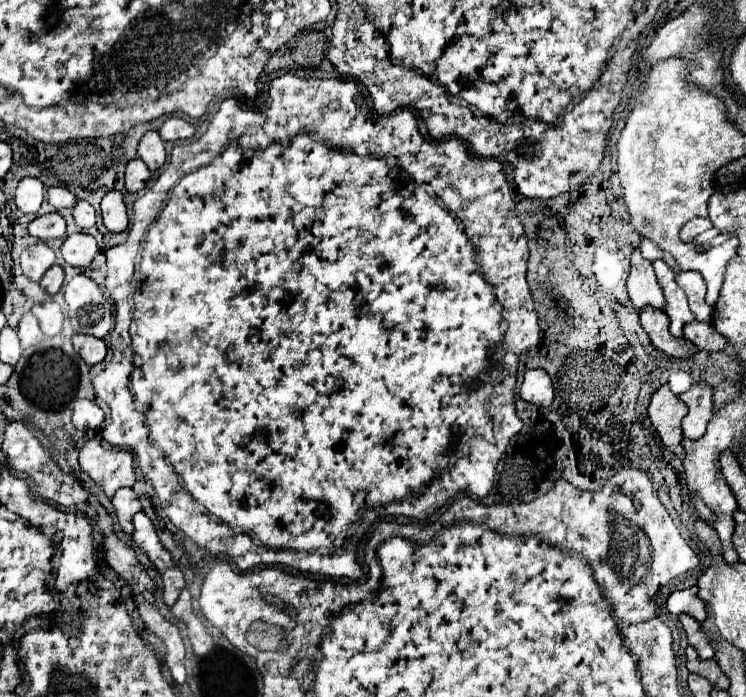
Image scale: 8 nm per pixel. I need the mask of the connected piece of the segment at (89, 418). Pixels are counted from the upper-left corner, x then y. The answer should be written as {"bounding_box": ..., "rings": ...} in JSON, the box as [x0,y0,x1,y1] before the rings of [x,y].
{"bounding_box":[73,400,103,430],"rings":[[[79,400],[75,402],[75,408],[73,408],[73,424],[75,428],[79,430],[87,430],[87,428],[93,428],[97,430],[103,422],[103,410],[91,402],[91,400]]]}

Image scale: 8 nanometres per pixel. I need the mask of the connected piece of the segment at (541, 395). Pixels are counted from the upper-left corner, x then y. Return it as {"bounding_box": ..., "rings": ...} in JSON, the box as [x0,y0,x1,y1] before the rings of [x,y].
{"bounding_box":[519,370,553,406],"rings":[[[527,370],[519,388],[519,398],[537,406],[549,406],[553,402],[553,384],[545,370]]]}

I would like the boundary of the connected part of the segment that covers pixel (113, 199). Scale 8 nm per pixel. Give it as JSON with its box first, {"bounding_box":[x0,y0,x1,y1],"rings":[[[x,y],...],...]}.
{"bounding_box":[101,192,127,232],"rings":[[[107,192],[101,200],[101,218],[109,232],[123,232],[127,228],[127,210],[121,192]]]}

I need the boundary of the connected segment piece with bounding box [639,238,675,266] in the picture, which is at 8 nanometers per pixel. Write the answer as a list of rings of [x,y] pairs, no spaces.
[[[643,238],[641,242],[639,242],[639,252],[647,258],[647,260],[657,260],[657,258],[661,258],[661,260],[667,260],[671,266],[675,264],[675,260],[673,260],[673,256],[671,254],[667,254],[665,250],[661,250],[659,246],[655,246],[651,240],[647,240],[647,238]]]

